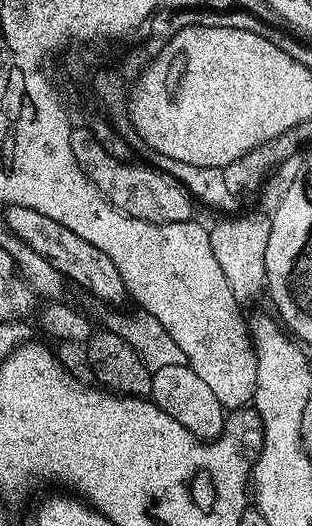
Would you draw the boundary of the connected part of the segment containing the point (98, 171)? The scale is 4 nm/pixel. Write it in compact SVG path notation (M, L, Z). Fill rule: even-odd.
M83 131L69 134L71 151L75 154L75 163L88 170L97 184L101 185L106 201L120 209L127 217L145 221L148 225L166 225L167 223L183 223L194 216L195 202L188 189L175 179L164 176L159 171L146 169L129 169L126 165L117 165L97 145L93 145L93 137Z

